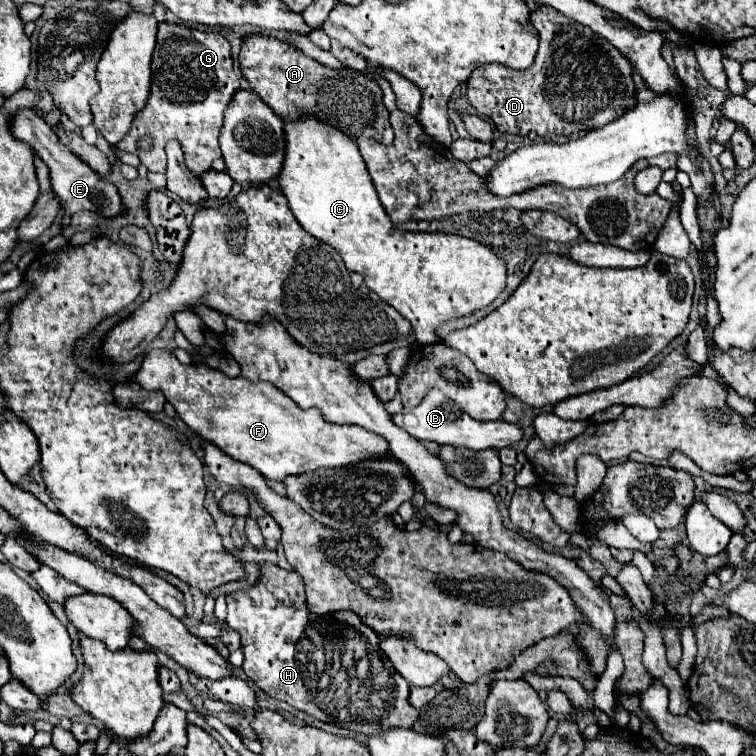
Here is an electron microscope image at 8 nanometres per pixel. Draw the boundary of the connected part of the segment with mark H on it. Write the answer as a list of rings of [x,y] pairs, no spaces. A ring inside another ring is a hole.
[[[262,564],[262,578],[250,590],[232,592],[226,596],[226,624],[242,638],[244,674],[262,688],[268,696],[282,700],[316,720],[336,724],[340,728],[362,732],[366,736],[380,734],[390,728],[410,728],[418,710],[408,702],[410,684],[394,670],[392,662],[378,648],[378,636],[352,612],[340,610],[326,616],[310,614],[304,606],[304,582],[296,570],[282,570],[274,564]],[[360,686],[368,696],[360,698]]]

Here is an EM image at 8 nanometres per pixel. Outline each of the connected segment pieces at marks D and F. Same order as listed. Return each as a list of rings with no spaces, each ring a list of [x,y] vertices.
[[[538,6],[530,14],[530,22],[540,38],[540,48],[530,68],[512,70],[502,64],[480,64],[468,78],[466,96],[470,106],[480,116],[490,118],[496,130],[502,134],[526,136],[534,130],[540,138],[552,140],[554,136],[572,138],[586,130],[602,128],[628,110],[628,102],[636,98],[636,84],[632,80],[632,64],[626,60],[626,56],[622,56],[620,50],[616,50],[610,42],[606,42],[588,26],[582,26],[580,22],[562,16],[550,6]]]
[[[150,350],[138,372],[128,378],[128,382],[138,384],[148,392],[162,392],[166,402],[170,402],[182,422],[194,430],[204,440],[218,446],[230,458],[256,468],[262,476],[282,482],[288,474],[302,474],[304,470],[318,470],[320,466],[348,466],[360,462],[362,458],[388,454],[382,436],[364,430],[354,424],[332,424],[322,418],[318,410],[298,408],[286,394],[270,386],[270,382],[248,382],[246,378],[228,378],[224,372],[214,370],[206,364],[180,364],[170,350]]]

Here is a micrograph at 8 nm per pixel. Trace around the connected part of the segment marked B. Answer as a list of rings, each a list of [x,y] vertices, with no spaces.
[[[430,388],[422,402],[414,406],[412,410],[404,414],[392,414],[392,420],[396,426],[404,428],[408,434],[412,434],[418,440],[432,440],[438,444],[452,444],[452,446],[464,446],[470,450],[486,450],[486,448],[504,448],[522,438],[522,430],[516,424],[508,424],[502,420],[496,422],[478,422],[470,418],[454,400],[446,398],[438,388]]]

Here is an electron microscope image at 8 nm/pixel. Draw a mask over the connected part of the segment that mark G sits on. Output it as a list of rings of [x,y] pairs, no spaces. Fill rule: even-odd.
[[[164,22],[158,26],[158,40],[156,40],[156,50],[152,56],[152,90],[150,90],[150,100],[142,112],[132,122],[132,128],[128,134],[116,144],[116,148],[124,152],[132,152],[140,158],[140,162],[150,170],[150,172],[164,172],[166,170],[166,152],[164,146],[168,140],[178,140],[184,152],[184,160],[190,172],[200,176],[206,172],[212,164],[212,160],[220,158],[220,128],[224,126],[224,110],[228,108],[234,92],[240,88],[240,80],[234,72],[232,64],[232,52],[230,52],[230,42],[226,40],[224,34],[220,32],[200,32],[186,28],[182,24],[170,24]],[[144,134],[150,134],[154,138],[154,148],[150,152],[140,152],[136,148],[136,140]]]

